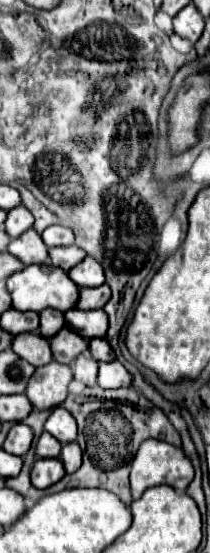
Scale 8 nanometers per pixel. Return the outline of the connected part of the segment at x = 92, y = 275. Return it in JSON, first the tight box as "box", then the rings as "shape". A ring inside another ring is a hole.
{"box":[67,256,105,286],"shape":[[[85,256],[85,260],[81,260],[77,266],[73,266],[67,274],[77,286],[101,286],[105,282],[101,264],[97,260],[93,260],[91,256]]]}

